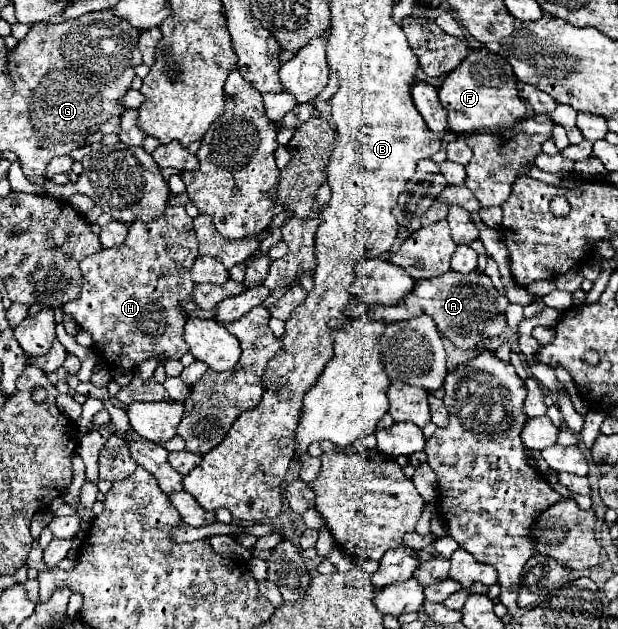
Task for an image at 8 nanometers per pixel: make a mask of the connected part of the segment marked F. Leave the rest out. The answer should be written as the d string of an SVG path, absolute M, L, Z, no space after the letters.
M486 48L472 50L462 64L446 76L438 96L448 112L448 130L462 136L502 130L526 116L526 104L518 94L510 64L504 58L498 58L498 54L490 54Z

